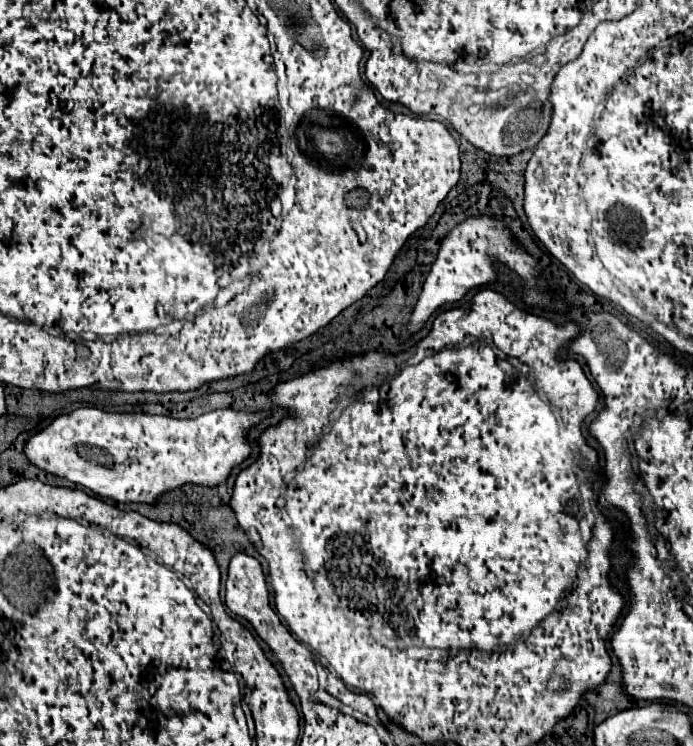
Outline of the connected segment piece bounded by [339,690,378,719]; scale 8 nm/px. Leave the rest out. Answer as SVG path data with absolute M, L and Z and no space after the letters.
M351 691L344 692L344 695L340 695L339 699L346 705L349 705L355 709L355 715L357 717L370 717L372 719L378 719L376 706L372 700L363 693L355 693Z

